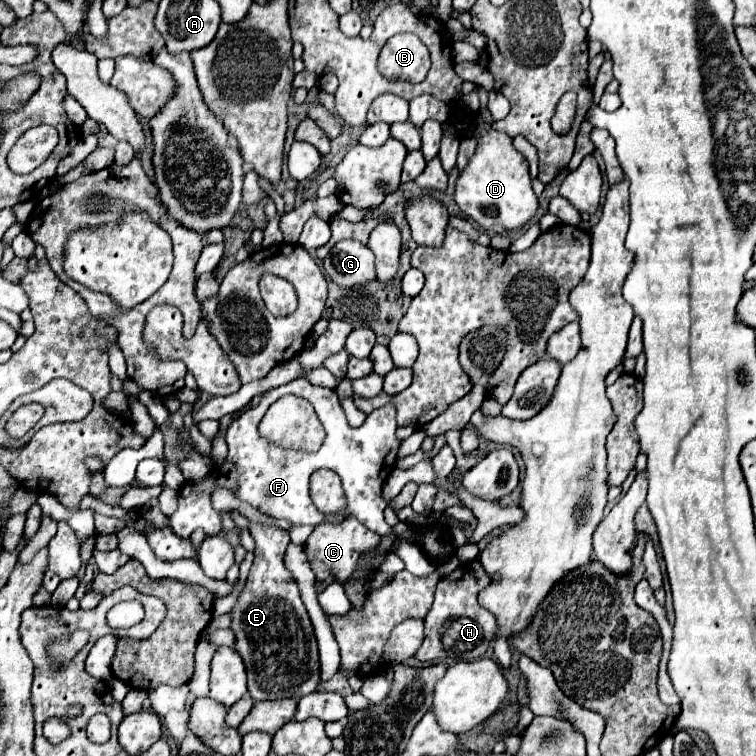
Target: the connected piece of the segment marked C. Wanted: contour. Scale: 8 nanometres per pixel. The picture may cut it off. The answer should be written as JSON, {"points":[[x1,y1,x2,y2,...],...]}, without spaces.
{"points":[[344,516,340,522,318,524,310,534,310,540,306,542,308,562,312,564,316,580,320,582,318,590,324,590,332,582,344,584,352,576,362,550,372,550,378,542,380,542,380,536,374,532,368,532,368,528,364,528,354,516]]}

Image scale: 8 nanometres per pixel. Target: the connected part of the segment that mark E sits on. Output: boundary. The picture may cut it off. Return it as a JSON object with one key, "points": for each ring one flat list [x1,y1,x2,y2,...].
{"points":[[252,524,250,534,256,540,256,550,246,586,232,608,230,628,236,634,234,648,246,664,248,692,256,702,300,698,318,688,320,664,316,638,312,636,312,622,300,600,298,584,284,564,288,546,286,530]]}

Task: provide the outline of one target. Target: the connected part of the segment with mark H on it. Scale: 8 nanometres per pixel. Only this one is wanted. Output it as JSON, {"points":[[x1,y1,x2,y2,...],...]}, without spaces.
{"points":[[478,560,460,564,452,574,444,576,436,588,434,604,426,614,426,638,416,652,418,660,456,658,456,660,478,660,486,654,496,636,496,618,490,610,480,606,478,594,488,586,488,574]]}

